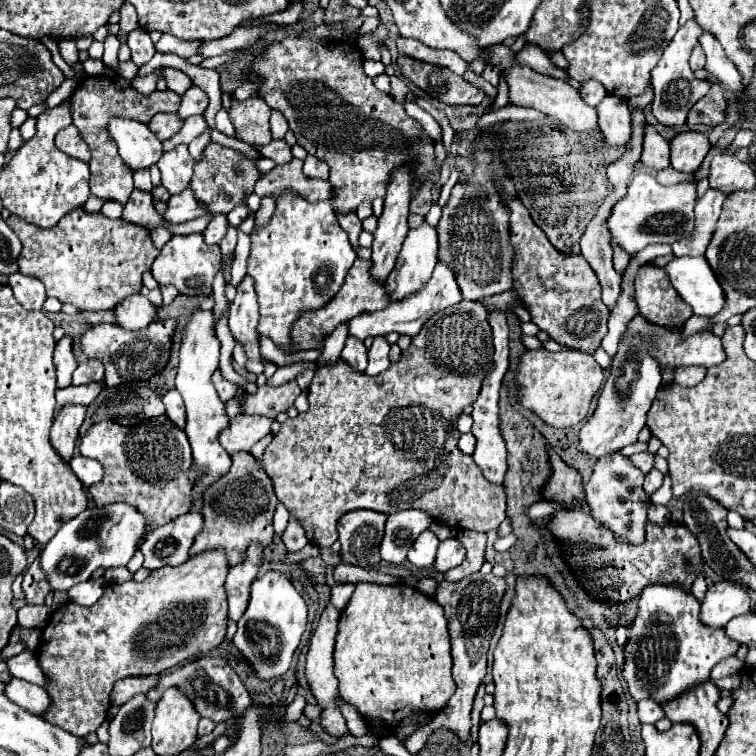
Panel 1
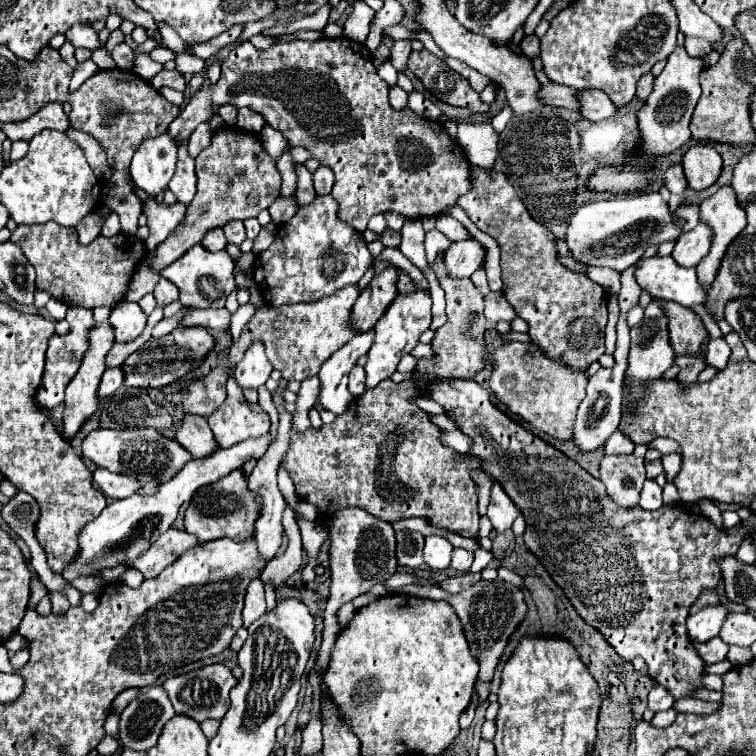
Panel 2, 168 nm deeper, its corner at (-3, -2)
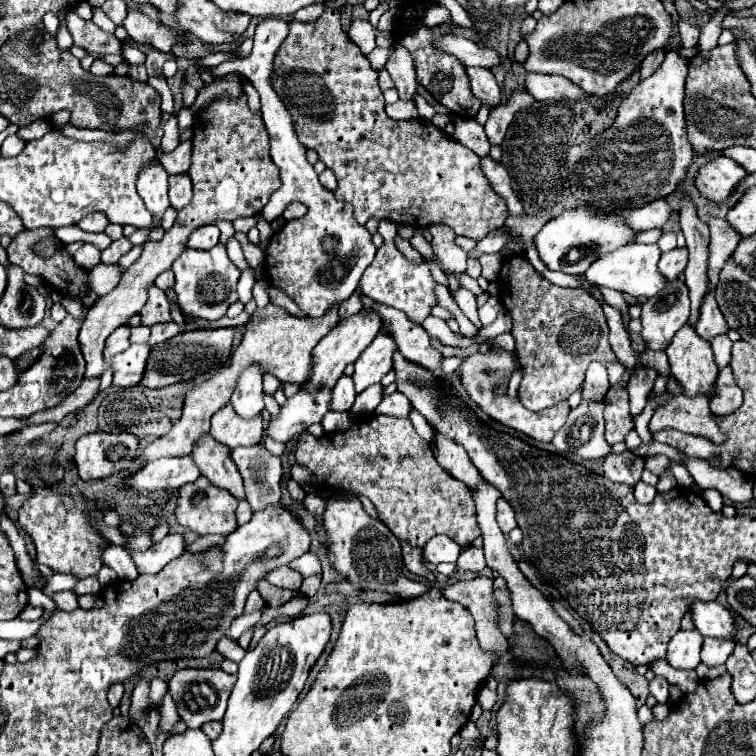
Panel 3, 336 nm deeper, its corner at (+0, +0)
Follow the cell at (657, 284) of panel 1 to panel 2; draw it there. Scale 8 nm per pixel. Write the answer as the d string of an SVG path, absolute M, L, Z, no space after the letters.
M664 301L664 311L670 319L670 343L676 355L700 355L700 347L708 337L702 319L688 307Z

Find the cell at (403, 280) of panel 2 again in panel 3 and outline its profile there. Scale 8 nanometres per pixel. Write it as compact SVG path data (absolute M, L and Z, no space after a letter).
M379 221L379 227L377 227L377 233L383 237L383 245L377 249L377 255L373 259L373 263L365 269L363 277L361 277L361 291L377 301L377 303L383 303L383 305L389 305L399 311L405 311L405 315L411 319L411 321L417 321L417 323L423 323L423 319L429 315L429 309L433 305L437 305L435 301L435 295L433 295L433 277L429 273L429 267L425 263L421 265L415 265L411 261L407 261L395 247L395 225L393 221Z

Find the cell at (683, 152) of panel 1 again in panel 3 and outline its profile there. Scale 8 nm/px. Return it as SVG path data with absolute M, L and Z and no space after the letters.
M717 155L709 163L705 163L697 177L695 187L699 193L711 201L725 201L733 187L747 175L747 171L737 165L733 159L725 155Z

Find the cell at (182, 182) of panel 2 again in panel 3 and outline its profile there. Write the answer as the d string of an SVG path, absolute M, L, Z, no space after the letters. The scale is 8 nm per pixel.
M187 173L169 177L169 199L177 211L191 201L191 195L193 195L193 185Z

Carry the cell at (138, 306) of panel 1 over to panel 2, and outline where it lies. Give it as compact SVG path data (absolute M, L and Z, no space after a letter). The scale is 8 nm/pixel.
M122 301L120 305L116 305L116 309L112 309L110 321L116 331L116 343L130 343L146 327L146 315L138 307L138 303Z

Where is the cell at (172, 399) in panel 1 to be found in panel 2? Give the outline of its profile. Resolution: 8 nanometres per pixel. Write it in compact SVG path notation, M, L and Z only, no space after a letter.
M190 415L190 417L184 417L182 421L182 427L176 435L176 441L186 449L190 451L190 455L194 459L202 459L202 457L208 457L212 455L218 447L214 435L212 435L212 429L208 425L208 421L204 417L196 417L196 415Z

